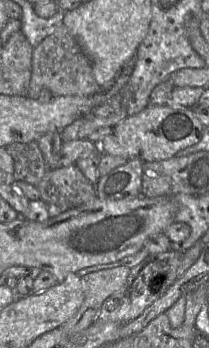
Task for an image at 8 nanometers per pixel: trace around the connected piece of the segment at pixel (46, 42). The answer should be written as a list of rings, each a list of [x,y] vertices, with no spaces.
[[[64,25],[34,47],[31,80],[27,92],[30,98],[38,99],[42,89],[50,90],[54,96],[74,96],[92,95],[98,93],[100,88],[93,76],[91,62]]]

